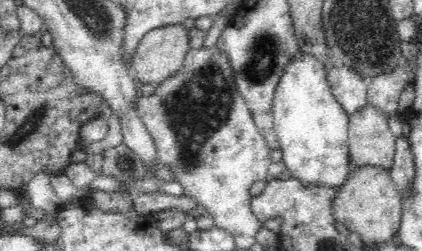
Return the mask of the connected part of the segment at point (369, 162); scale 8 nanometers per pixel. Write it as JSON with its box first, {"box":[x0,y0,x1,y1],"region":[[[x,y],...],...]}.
{"box":[349,102,397,170],"region":[[[369,102],[349,118],[349,154],[352,169],[381,167],[390,170],[393,166],[397,138],[388,128],[388,116],[374,108]]]}

